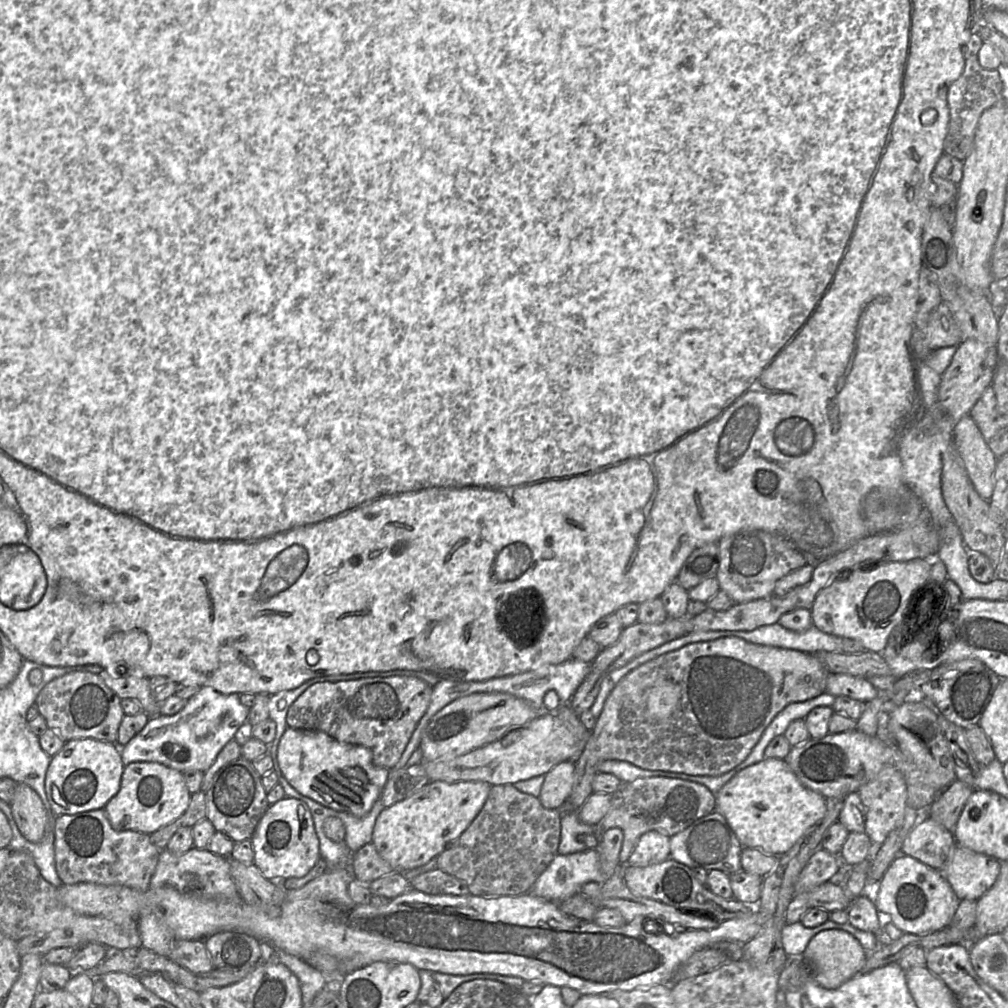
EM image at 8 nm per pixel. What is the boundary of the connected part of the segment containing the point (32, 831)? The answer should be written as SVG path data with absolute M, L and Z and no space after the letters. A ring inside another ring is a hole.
M19 782L9 805L21 834L29 842L40 842L47 832L50 817L39 795Z

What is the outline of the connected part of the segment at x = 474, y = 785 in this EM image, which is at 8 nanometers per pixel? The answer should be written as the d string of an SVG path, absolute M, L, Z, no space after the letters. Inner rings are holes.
M429 781L408 798L381 811L371 842L393 872L423 866L441 854L469 827L483 808L491 787L482 781Z

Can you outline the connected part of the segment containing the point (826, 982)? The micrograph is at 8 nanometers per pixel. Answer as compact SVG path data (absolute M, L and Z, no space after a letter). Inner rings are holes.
M831 929L818 933L810 940L803 958L811 966L816 983L826 989L836 989L854 978L863 968L868 955L853 935L844 930Z

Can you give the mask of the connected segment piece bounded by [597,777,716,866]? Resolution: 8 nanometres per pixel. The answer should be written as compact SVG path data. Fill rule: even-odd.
M639 778L623 783L611 796L610 809L597 825L597 830L599 835L611 828L622 830L621 866L628 863L638 840L646 832L658 831L672 837L716 809L716 797L707 787L677 778Z

